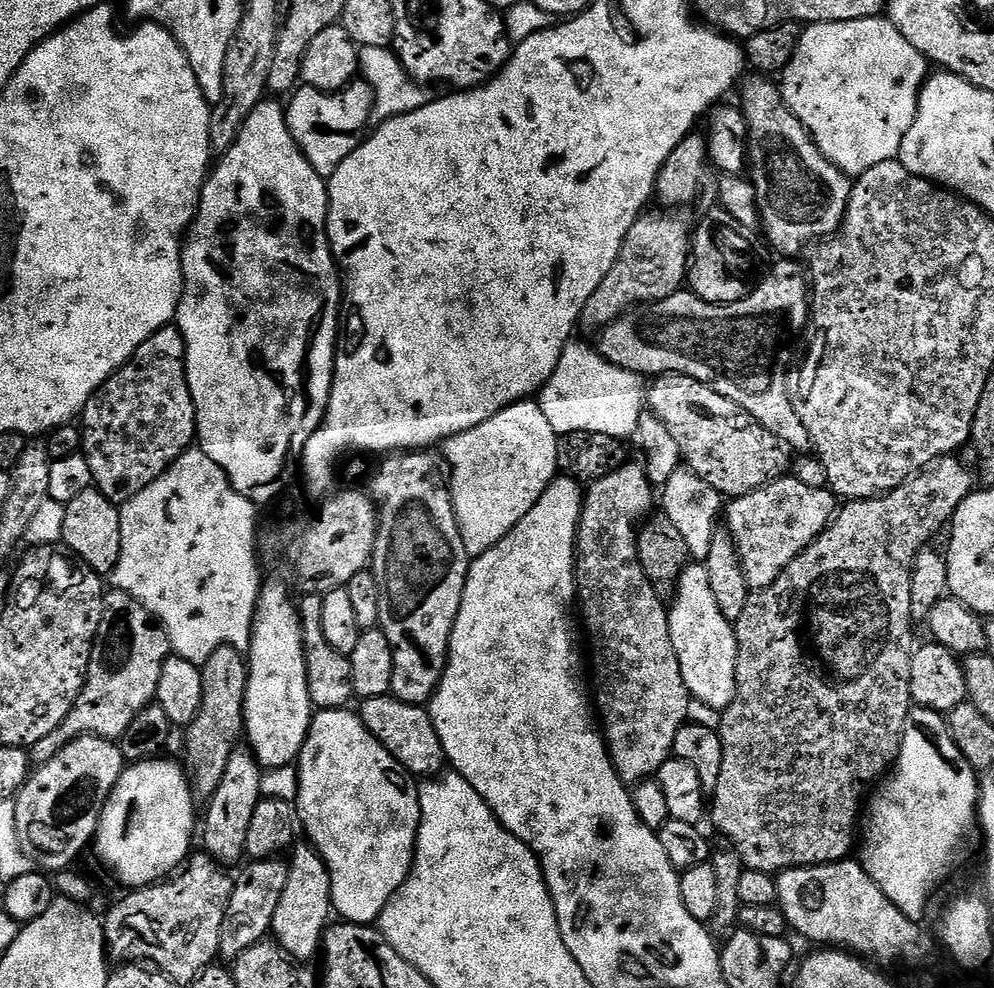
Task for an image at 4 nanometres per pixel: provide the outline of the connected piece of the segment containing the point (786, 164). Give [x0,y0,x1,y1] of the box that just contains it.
[739,74,853,256]

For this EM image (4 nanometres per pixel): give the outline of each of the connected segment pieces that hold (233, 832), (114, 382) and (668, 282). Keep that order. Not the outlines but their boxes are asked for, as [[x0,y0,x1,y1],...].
[[202,746,262,866],[82,326,196,504],[581,211,690,334]]

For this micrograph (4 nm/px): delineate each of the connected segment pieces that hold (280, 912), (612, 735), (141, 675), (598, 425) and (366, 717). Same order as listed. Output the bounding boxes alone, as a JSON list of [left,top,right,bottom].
[[271,842,334,962],[576,463,690,786],[30,591,170,765],[538,343,646,440],[358,694,446,778]]

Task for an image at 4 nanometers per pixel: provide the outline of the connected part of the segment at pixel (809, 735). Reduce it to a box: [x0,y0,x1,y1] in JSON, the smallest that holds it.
[710,454,978,874]

